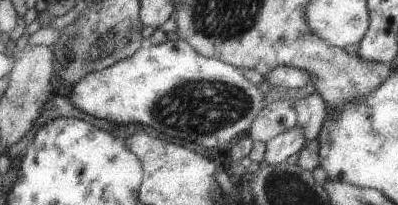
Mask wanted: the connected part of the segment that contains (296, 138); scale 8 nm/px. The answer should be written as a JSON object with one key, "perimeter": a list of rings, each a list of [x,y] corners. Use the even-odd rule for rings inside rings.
{"perimeter":[[[297,125],[266,143],[265,162],[268,165],[284,164],[289,157],[298,155],[305,146],[305,133]]]}

